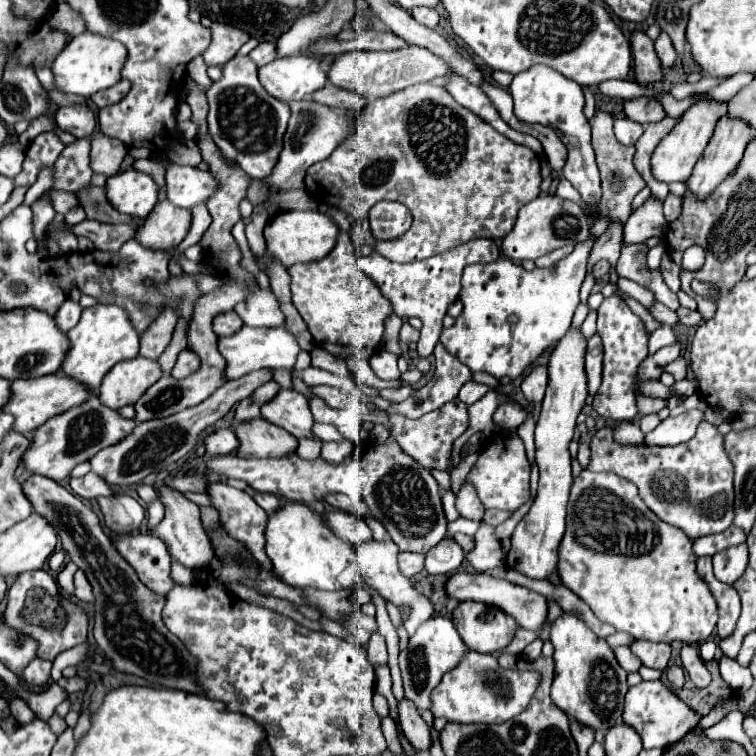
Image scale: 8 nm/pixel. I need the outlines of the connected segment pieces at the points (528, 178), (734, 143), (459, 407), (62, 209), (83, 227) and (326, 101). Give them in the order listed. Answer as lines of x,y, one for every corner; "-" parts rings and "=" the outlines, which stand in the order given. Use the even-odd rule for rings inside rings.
418,83
404,91
370,101
364,109
360,131
336,147
328,159
308,167
308,175
304,177
306,191
312,199
326,201
352,215
356,219
354,235
362,237
370,247
376,247
376,251
390,261
402,263
428,259
430,255
444,253
478,237
506,237
514,227
518,209
540,195
540,183
540,161
532,149
516,145
470,109
456,103
444,87
432,83
-
384,199
394,199
406,205
414,217
412,227
392,241
376,241
368,225
370,207
=
728,113
722,115
720,121
716,123
714,135
710,137
710,141
708,141
708,145
706,145
702,157
698,159
698,163
696,163
694,171
692,171
692,177
686,181
686,187
688,187
698,199
706,199
706,197
736,169
736,165
740,163
742,153
744,153
744,149
746,149
746,145
748,145
748,141
750,141
752,135
754,135
754,129
748,127
746,123
742,123
742,119
738,119
738,117
728,117
=
454,399
450,403
444,403
444,407
430,411
428,415
422,415
420,419
412,421
412,419
404,419
402,415
386,415
384,409
376,409
374,415
378,417
388,417
392,423
392,437
398,441
398,445
410,455
414,457
422,467
426,469
440,469
440,471
448,471
452,467
452,451
454,451
454,441
468,429
468,411
466,405
460,399
=
52,191
52,205
54,211
60,215
66,215
72,207
78,205
78,199
74,193
66,193
66,191
=
82,221
76,227
68,227
68,231
72,231
74,235
84,235
88,237
96,249
102,251
118,251
122,247
124,241
132,239
136,233
136,227
128,227
128,223
96,223
96,221
=
328,83
324,89
312,93
310,99
318,101
322,105
328,105
328,107
336,107
336,109
364,109
368,103
362,95
356,95
354,91
338,89
332,83

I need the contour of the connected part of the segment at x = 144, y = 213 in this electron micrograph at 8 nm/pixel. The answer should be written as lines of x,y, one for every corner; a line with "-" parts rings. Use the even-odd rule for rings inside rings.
122,171
106,179
108,201
126,215
146,219
158,201
158,185
142,171

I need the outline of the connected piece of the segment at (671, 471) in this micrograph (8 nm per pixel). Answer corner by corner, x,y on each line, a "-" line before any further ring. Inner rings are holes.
706,421
700,423
696,435
674,447
648,445
618,445
612,439
612,429
604,427
590,443
592,471
612,471
632,481
640,497
664,523
680,527
688,537
704,537
728,529
734,521
734,467
724,449
724,435

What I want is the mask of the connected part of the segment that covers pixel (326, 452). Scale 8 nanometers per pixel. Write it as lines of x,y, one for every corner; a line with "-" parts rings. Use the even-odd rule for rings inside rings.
347,440
342,442
324,442
322,441
321,456
328,461
337,465
344,461
353,451
354,445

